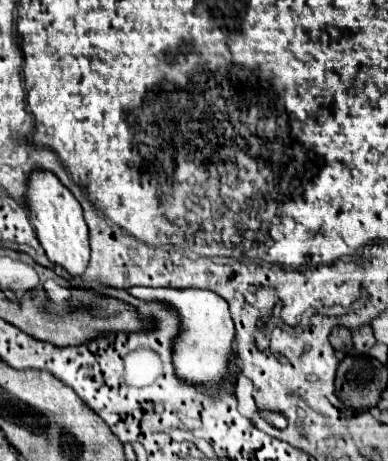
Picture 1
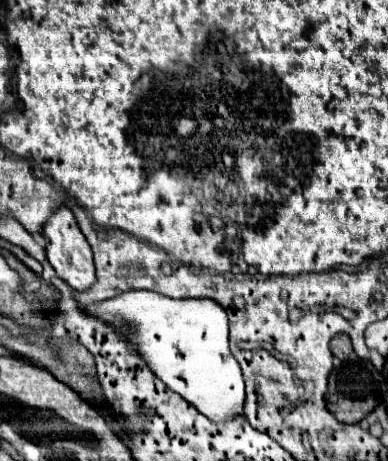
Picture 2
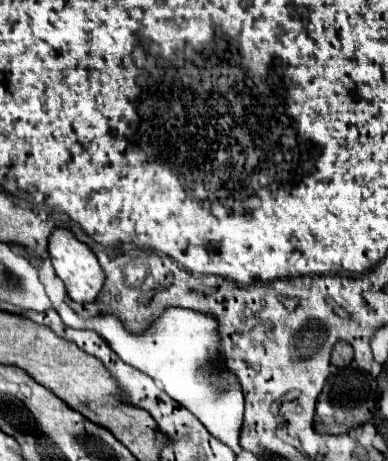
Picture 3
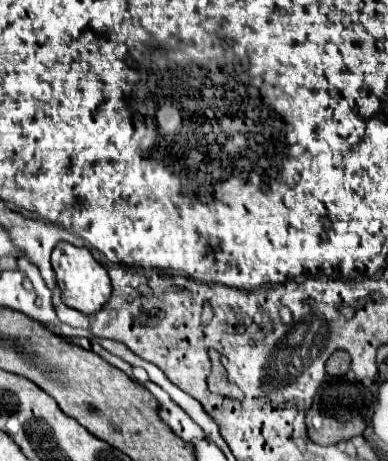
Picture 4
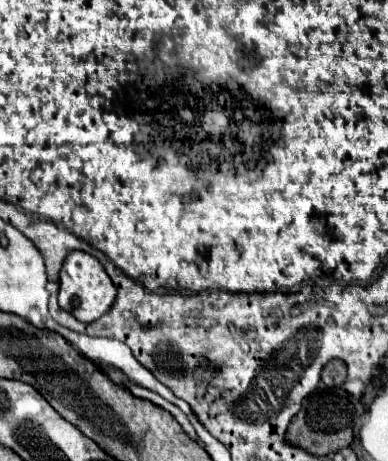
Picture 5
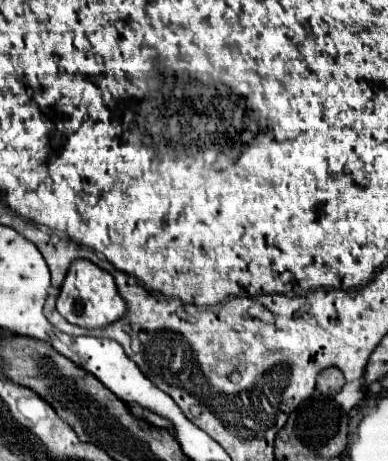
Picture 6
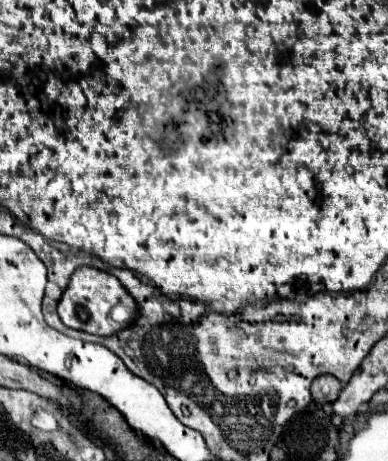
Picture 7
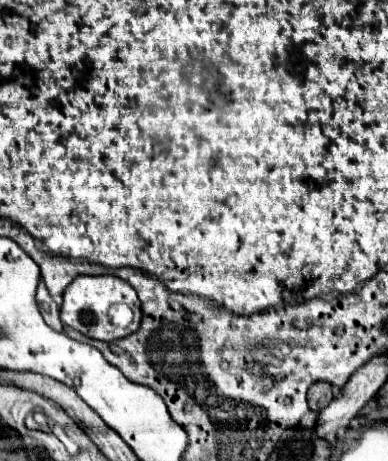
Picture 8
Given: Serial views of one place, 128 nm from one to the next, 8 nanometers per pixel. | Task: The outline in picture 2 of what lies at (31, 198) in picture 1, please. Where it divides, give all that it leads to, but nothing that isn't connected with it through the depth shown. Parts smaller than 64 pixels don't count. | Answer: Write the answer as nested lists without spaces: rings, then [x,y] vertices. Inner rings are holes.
[[[60,206],[50,220],[44,226],[44,240],[46,240],[46,256],[50,266],[56,270],[56,274],[74,290],[82,292],[88,290],[96,282],[96,272],[94,272],[94,262],[92,262],[92,250],[90,244],[86,242],[84,234],[80,232],[72,212],[68,212],[66,206]]]

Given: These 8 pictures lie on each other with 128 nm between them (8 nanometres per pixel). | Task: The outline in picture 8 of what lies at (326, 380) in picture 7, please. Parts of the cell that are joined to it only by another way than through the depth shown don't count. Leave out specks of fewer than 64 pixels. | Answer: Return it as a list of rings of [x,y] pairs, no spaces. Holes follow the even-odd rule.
[[[316,382],[308,390],[308,406],[314,412],[320,412],[322,408],[326,408],[332,398],[334,398],[334,392],[332,392],[332,386],[330,384]]]

